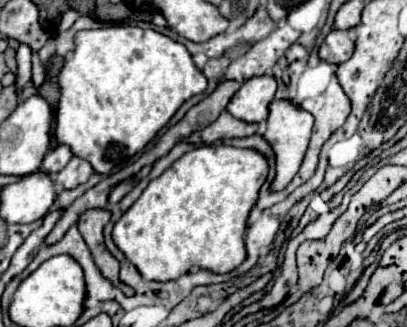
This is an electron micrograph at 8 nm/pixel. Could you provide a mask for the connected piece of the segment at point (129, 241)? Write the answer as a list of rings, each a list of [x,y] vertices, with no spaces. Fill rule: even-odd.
[[[219,143],[216,147],[213,145],[207,146],[206,144],[195,147],[193,150],[187,152],[187,154],[183,154],[177,162],[173,162],[173,166],[167,168],[159,178],[155,178],[155,180],[149,182],[149,186],[139,196],[139,200],[115,222],[115,226],[113,226],[113,242],[125,254],[125,258],[135,264],[135,268],[139,270],[139,274],[143,276],[143,280],[157,280],[157,282],[177,280],[179,276],[187,274],[187,270],[191,266],[199,266],[199,268],[205,268],[205,270],[211,270],[211,272],[217,272],[217,274],[231,272],[233,268],[237,268],[245,260],[245,222],[247,222],[247,216],[249,216],[251,208],[257,202],[257,192],[259,192],[261,184],[265,182],[267,172],[269,172],[269,164],[267,164],[267,160],[257,150],[233,148],[233,146],[224,143]]]

